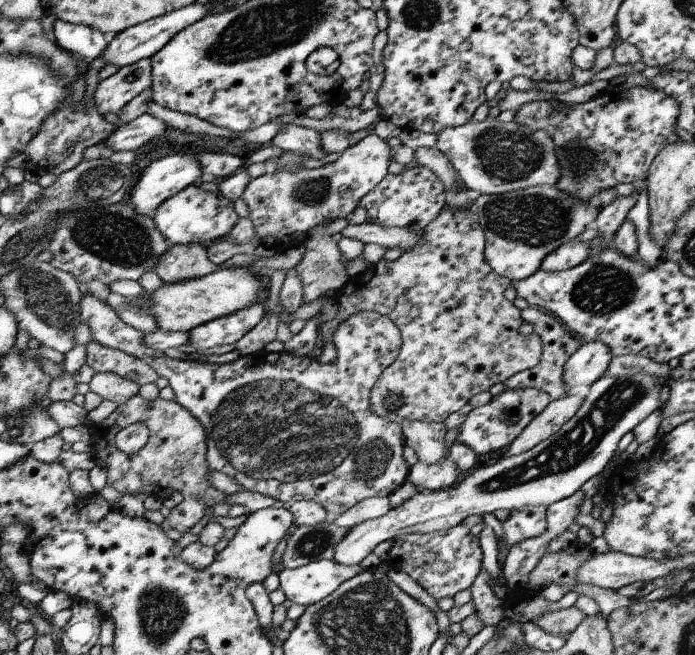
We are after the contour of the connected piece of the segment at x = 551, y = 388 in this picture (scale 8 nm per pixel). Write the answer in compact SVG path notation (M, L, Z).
M527 307L520 311L520 317L527 324L531 324L532 332L539 336L542 344L542 353L539 362L534 367L518 372L505 380L503 383L505 388L512 391L530 388L548 394L551 400L563 398L567 391L562 381L563 365L568 356L571 356L571 353L577 350L580 342L573 337L573 334L568 332L558 319L546 312L546 310L537 307Z

